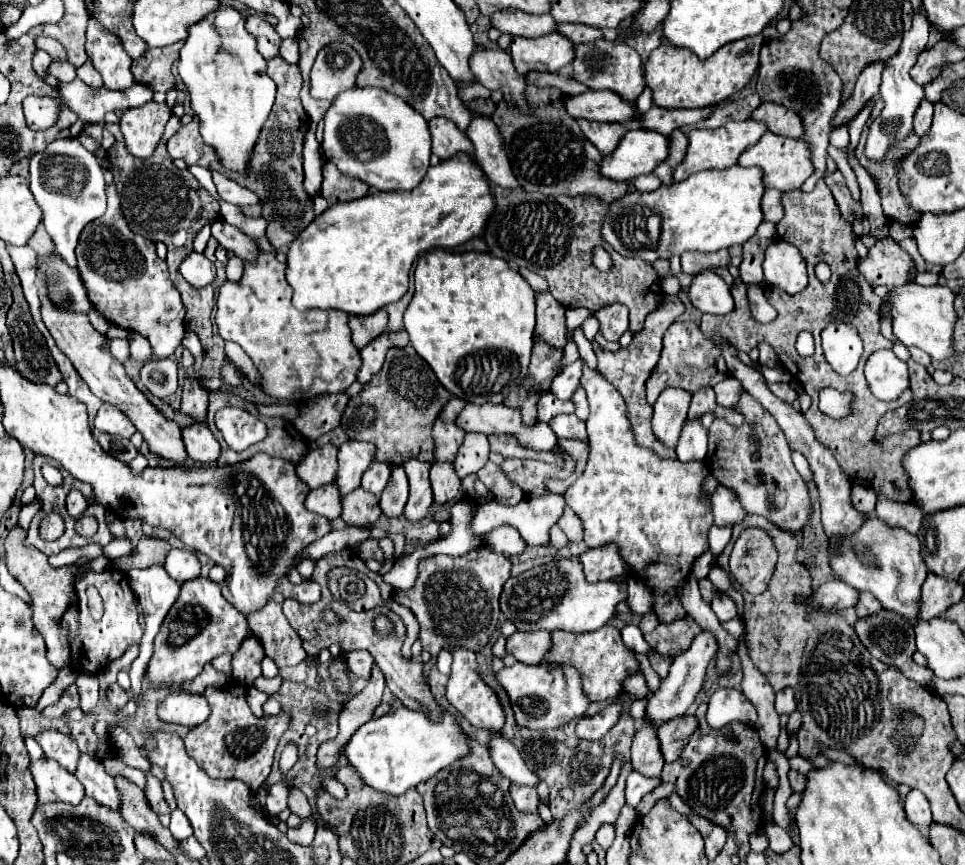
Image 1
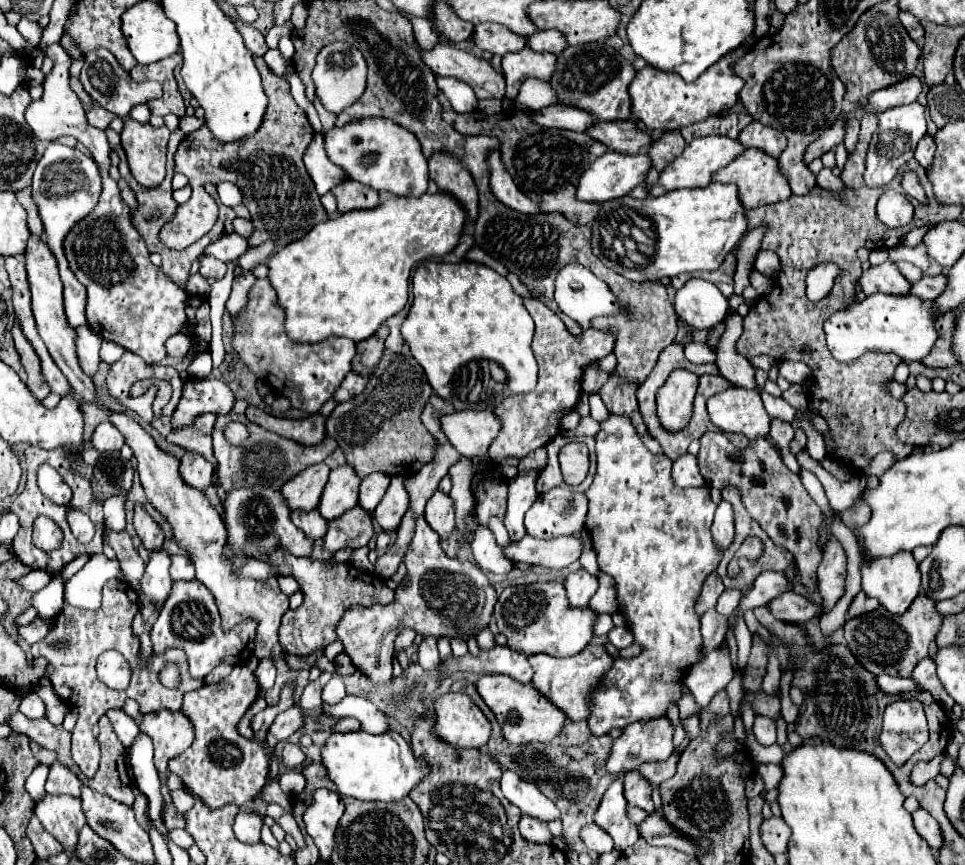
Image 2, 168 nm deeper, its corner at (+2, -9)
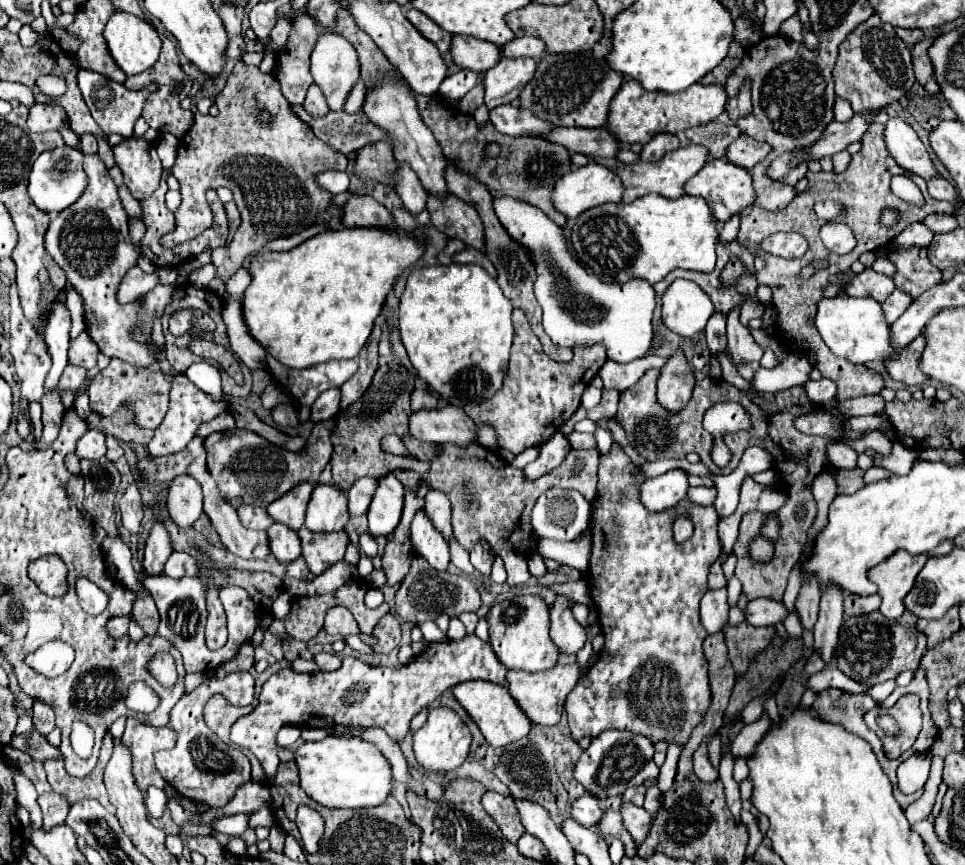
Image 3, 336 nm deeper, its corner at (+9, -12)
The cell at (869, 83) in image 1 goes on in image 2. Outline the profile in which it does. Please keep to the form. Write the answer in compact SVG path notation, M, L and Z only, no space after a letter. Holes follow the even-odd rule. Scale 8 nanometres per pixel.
M840 116L840 120L836 120L826 132L822 132L822 136L818 140L814 140L806 148L806 152L804 152L804 164L808 166L814 158L820 158L822 154L834 150L842 140L844 140L844 116Z

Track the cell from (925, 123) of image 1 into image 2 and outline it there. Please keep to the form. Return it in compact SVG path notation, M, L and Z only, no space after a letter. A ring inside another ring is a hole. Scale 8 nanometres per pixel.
M926 134L926 136L920 140L918 148L916 148L916 160L920 162L920 166L922 166L924 170L930 170L932 160L934 160L934 152L936 152L934 140L932 140L932 138Z

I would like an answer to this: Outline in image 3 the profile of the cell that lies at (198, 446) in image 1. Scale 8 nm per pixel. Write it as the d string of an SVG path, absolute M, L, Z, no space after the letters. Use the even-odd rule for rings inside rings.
M179 475L169 483L169 515L179 527L191 527L203 513L203 493L197 479Z

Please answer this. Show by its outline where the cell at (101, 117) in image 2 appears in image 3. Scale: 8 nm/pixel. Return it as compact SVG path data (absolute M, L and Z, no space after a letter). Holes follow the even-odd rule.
M83 133L79 137L79 141L81 141L81 151L83 153L95 153L97 151L97 139L95 139L93 133Z

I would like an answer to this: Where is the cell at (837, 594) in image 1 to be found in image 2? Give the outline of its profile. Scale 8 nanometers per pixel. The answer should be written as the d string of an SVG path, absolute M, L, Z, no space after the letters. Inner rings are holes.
M784 592L780 596L776 596L774 600L770 600L766 604L766 608L782 622L786 624L800 624L806 622L810 618L816 616L818 606L814 606L808 598L798 596L794 592Z

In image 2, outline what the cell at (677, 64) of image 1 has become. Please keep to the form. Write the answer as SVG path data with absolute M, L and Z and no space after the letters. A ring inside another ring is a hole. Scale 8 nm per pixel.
M740 46L728 56L724 56L714 68L708 68L694 84L686 84L680 76L674 76L670 72L658 72L656 68L642 68L636 78L632 80L628 94L632 100L632 120L644 122L650 130L676 130L700 120L706 120L710 116L716 116L728 108L732 108L738 100L738 92L742 90L740 76L734 74L732 66L734 62L744 56L750 50L750 46Z

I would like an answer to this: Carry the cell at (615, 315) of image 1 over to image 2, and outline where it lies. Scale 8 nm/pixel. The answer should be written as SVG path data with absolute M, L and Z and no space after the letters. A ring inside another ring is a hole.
M524 298L524 306L536 322L532 350L538 360L538 384L532 392L512 394L494 408L494 414L500 418L502 428L496 440L490 444L488 454L496 464L508 456L524 458L532 450L546 446L560 432L560 418L564 416L564 412L570 412L578 404L584 370L614 350L614 336L610 336L610 332L588 328L580 338L574 338L564 328L562 320L552 314L540 300Z

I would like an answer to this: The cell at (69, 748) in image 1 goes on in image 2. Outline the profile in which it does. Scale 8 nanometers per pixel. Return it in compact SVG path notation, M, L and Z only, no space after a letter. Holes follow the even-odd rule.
M54 762L50 766L46 792L50 792L50 794L68 794L68 796L80 798L80 788L82 788L82 782L78 780L78 776L70 768L66 768L64 764L58 764L58 762Z

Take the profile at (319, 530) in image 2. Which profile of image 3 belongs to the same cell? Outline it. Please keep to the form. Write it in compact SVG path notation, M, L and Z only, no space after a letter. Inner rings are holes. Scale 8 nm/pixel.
M275 523L273 527L269 527L267 535L269 535L271 551L279 561L287 563L287 561L293 561L301 555L299 535L295 531L289 531L289 527L283 527L281 523Z

